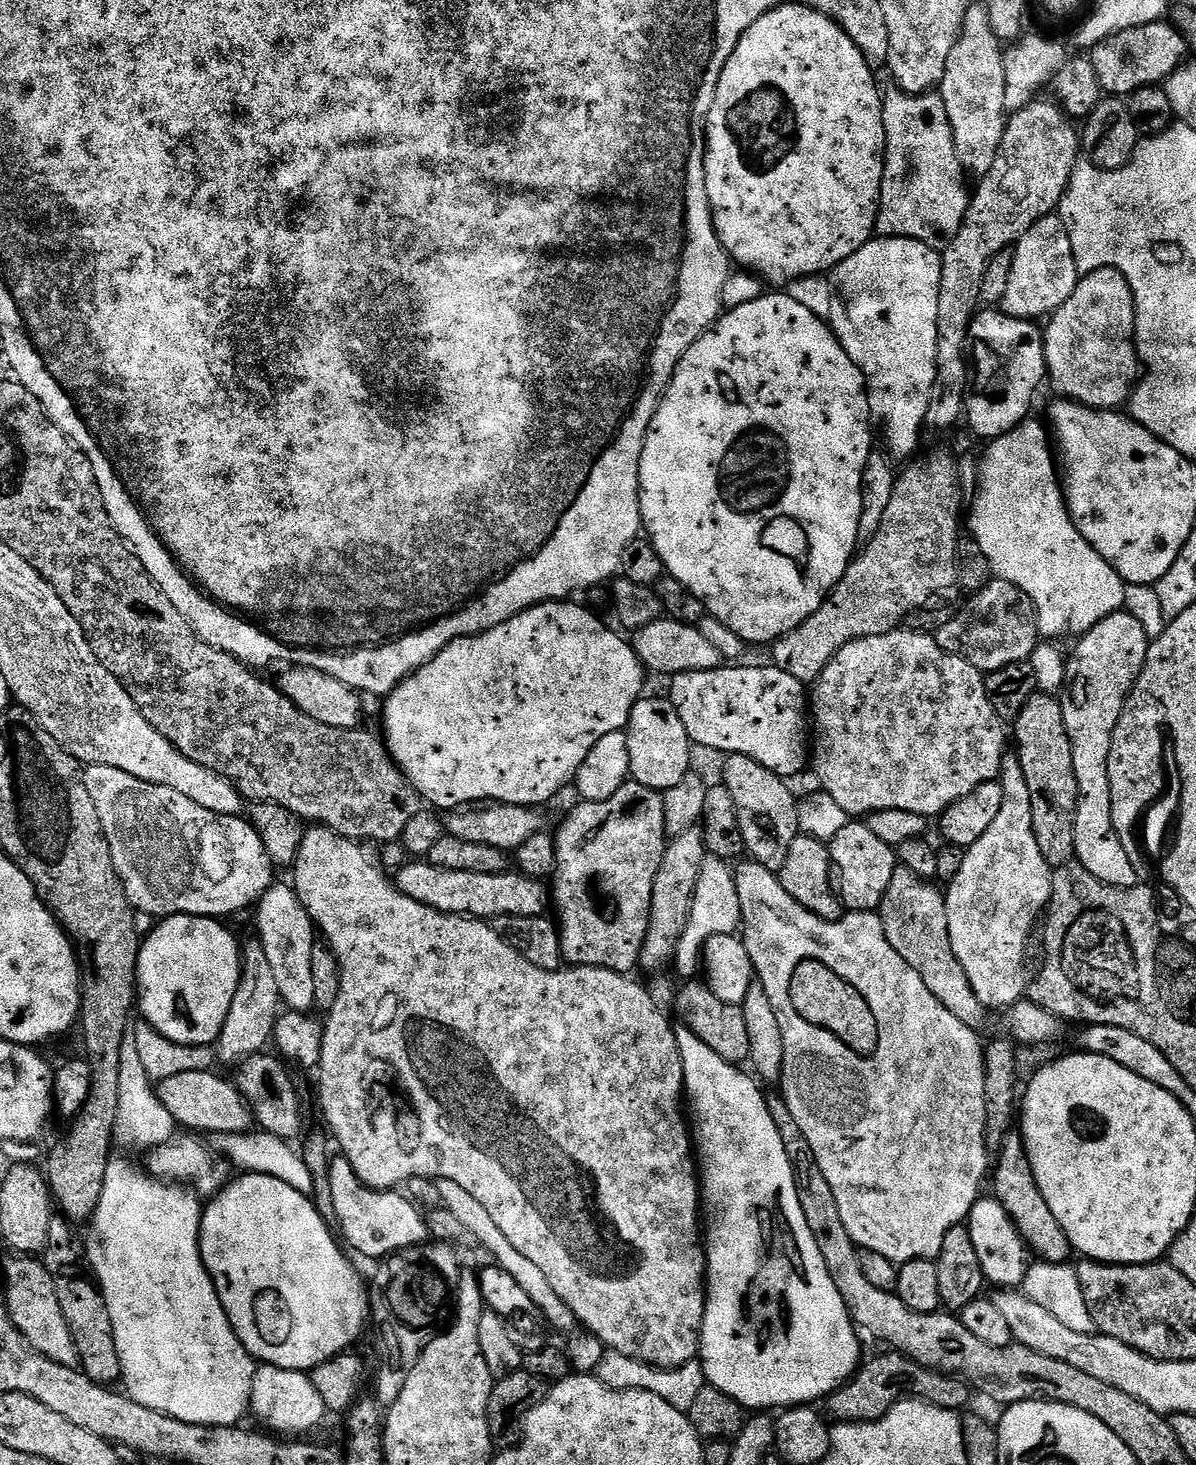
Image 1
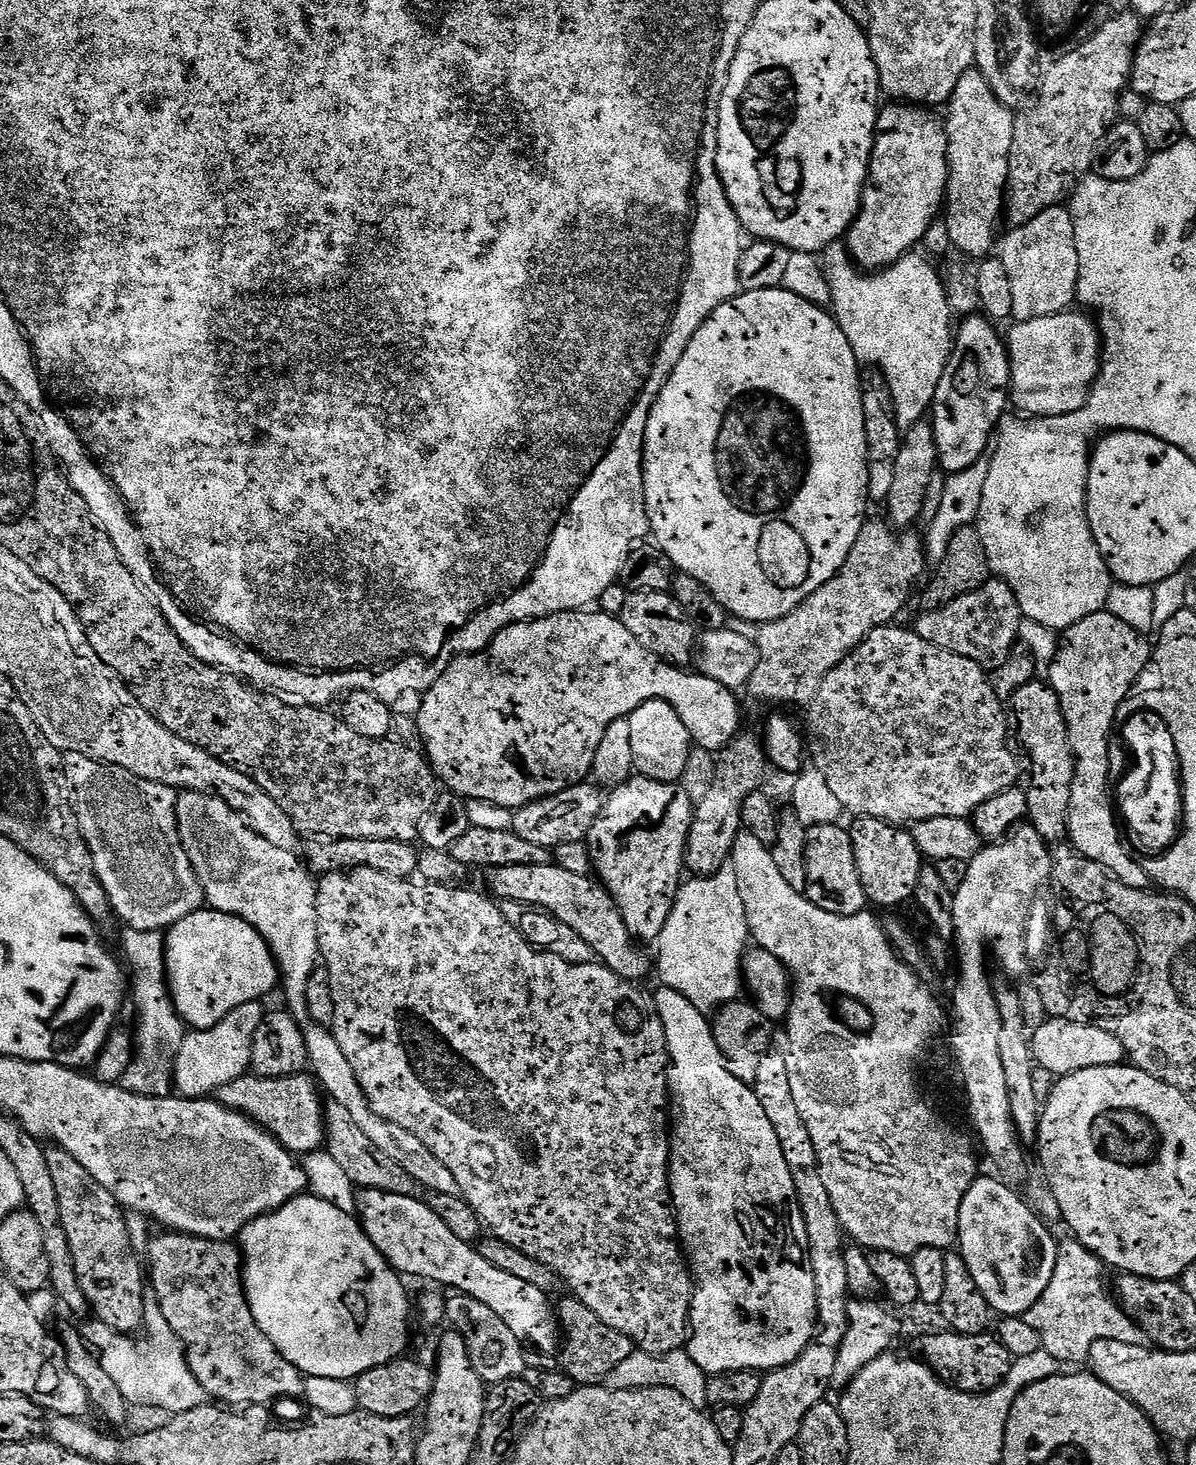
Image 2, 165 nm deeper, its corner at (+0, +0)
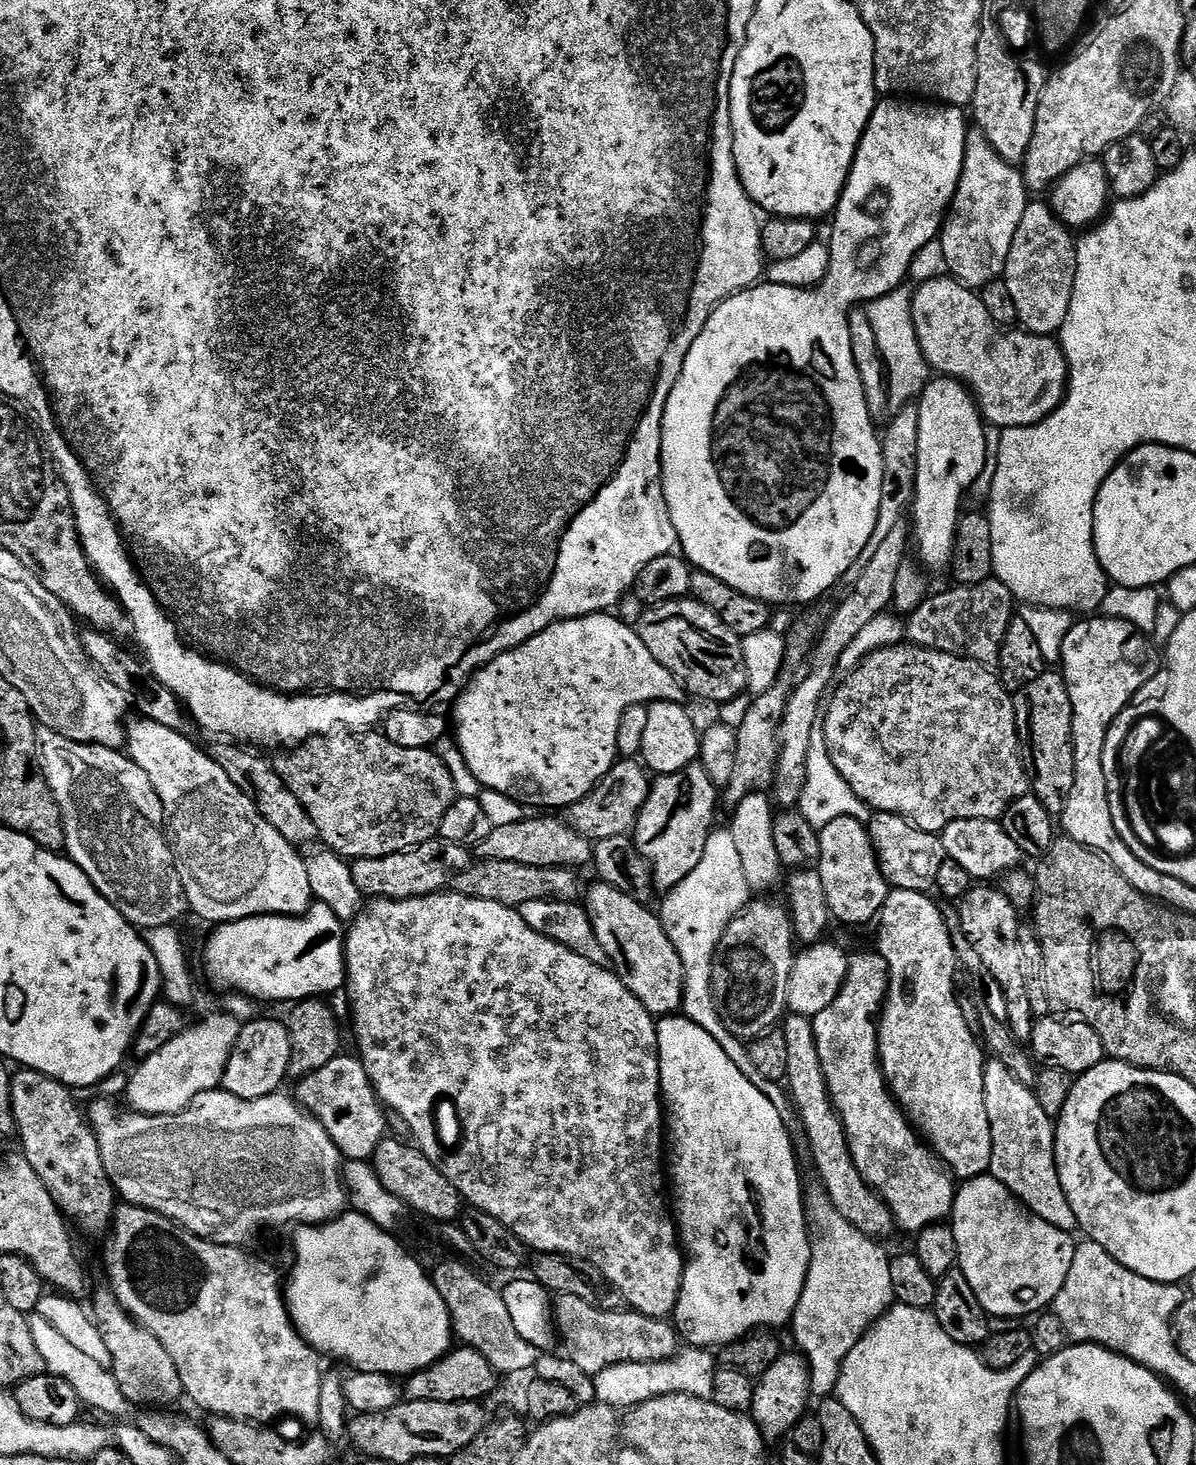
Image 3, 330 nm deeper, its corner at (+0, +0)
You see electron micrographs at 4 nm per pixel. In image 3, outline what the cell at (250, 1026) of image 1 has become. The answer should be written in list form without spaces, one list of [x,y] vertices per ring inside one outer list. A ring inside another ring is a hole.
[[[219,1015],[208,1016],[193,1028],[192,1025],[185,1027],[178,1038],[166,1042],[166,1046],[157,1048],[139,1061],[136,1073],[128,1076],[126,1101],[131,1111],[147,1116],[178,1114],[186,1110],[198,1094],[217,1091],[223,1085],[226,1062],[230,1062],[242,1025],[233,1016]]]

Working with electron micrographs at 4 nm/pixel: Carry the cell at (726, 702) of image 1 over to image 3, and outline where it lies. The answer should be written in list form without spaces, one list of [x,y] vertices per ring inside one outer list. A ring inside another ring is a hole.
[[[593,614],[590,616],[575,616],[573,620],[560,620],[550,625],[542,634],[534,634],[526,642],[522,642],[517,648],[503,652],[484,665],[483,668],[473,672],[468,683],[464,685],[459,696],[454,701],[452,716],[456,719],[456,733],[454,739],[462,752],[462,758],[466,760],[466,766],[470,768],[474,778],[478,778],[481,789],[497,792],[508,800],[517,800],[520,804],[529,804],[532,810],[566,810],[578,798],[586,798],[592,787],[601,780],[612,765],[618,759],[616,747],[618,746],[618,726],[622,722],[622,714],[630,710],[635,704],[649,705],[657,700],[674,700],[677,702],[685,699],[686,693],[679,682],[646,650],[642,638],[636,633],[635,627],[623,624],[616,614]]]

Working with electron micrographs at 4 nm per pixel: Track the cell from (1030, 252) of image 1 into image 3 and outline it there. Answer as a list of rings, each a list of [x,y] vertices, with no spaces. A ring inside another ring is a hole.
[[[1028,203],[1022,222],[1018,222],[1018,234],[1014,234],[1002,277],[1006,290],[1010,290],[1010,298],[1014,298],[1014,307],[1018,309],[1019,327],[1024,327],[1025,333],[1055,337],[1066,322],[1070,298],[1074,294],[1076,241],[1077,237],[1068,225],[1057,218],[1047,203]]]

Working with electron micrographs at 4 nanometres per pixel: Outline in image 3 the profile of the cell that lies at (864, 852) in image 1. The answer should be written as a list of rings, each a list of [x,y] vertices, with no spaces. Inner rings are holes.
[[[889,812],[875,813],[866,827],[876,851],[878,866],[889,886],[926,893],[935,889],[938,869],[946,859],[944,844],[937,833],[916,828],[906,818]]]

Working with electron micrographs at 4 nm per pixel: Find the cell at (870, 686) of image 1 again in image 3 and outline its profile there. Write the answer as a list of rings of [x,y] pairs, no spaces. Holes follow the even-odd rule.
[[[911,642],[896,644],[893,648],[883,648],[870,654],[847,678],[839,681],[838,687],[831,693],[826,704],[826,711],[823,713],[826,746],[830,750],[830,758],[838,770],[838,774],[842,774],[842,778],[846,778],[850,790],[854,790],[854,794],[858,794],[860,801],[867,804],[873,813],[898,814],[909,820],[914,827],[937,834],[943,832],[946,826],[950,826],[950,822],[970,818],[1000,820],[1012,803],[1018,798],[1029,795],[1030,792],[1028,773],[1024,771],[1024,761],[1020,755],[1020,735],[1016,729],[1016,711],[1012,705],[1013,699],[1013,693],[1004,688],[999,675],[991,667],[961,656],[939,652],[933,648],[917,648]]]

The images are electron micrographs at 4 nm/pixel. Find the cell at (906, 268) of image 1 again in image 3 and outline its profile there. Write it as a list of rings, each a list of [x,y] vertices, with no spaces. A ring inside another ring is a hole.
[[[900,286],[882,298],[871,301],[866,308],[874,334],[878,337],[878,350],[882,350],[884,364],[888,367],[888,402],[896,410],[909,407],[930,379],[928,362],[914,328],[912,298],[913,293]]]

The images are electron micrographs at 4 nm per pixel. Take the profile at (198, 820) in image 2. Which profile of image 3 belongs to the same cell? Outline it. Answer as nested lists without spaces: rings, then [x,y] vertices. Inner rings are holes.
[[[137,718],[133,724],[129,723],[126,728],[126,755],[138,766],[142,766],[142,770],[146,770],[146,778],[150,778],[150,786],[154,788],[158,798],[160,799],[160,810],[162,813],[162,831],[164,838],[168,842],[168,849],[172,855],[172,865],[178,874],[178,878],[184,887],[184,896],[188,900],[189,909],[194,913],[197,912],[204,920],[209,920],[209,925],[229,924],[231,920],[245,920],[251,916],[300,916],[307,912],[314,903],[314,897],[310,890],[310,878],[306,874],[306,866],[304,865],[304,856],[299,852],[297,845],[291,844],[286,838],[282,838],[282,834],[278,834],[278,830],[274,830],[269,822],[264,821],[258,814],[250,798],[246,798],[245,794],[234,784],[230,782],[230,778],[226,776],[221,766],[218,766],[213,758],[208,756],[207,751],[202,747],[194,744],[183,732],[175,732],[167,726],[159,725],[158,722],[145,718]]]

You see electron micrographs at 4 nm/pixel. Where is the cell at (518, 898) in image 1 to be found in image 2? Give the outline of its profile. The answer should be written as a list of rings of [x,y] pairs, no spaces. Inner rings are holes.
[[[555,862],[531,864],[530,866],[502,866],[491,869],[487,876],[489,888],[487,891],[497,901],[513,900],[529,909],[539,910],[552,916],[555,920],[566,922],[566,926],[570,926],[570,930],[574,930],[574,934],[578,934],[578,938],[584,939],[592,947],[596,960],[624,980],[640,982],[640,979],[650,972],[649,957],[647,960],[636,949],[637,941],[630,934],[630,930],[626,930],[626,922],[622,922],[622,914],[618,910],[614,898],[604,889],[603,884],[597,882],[592,876],[583,876],[582,874],[573,874],[571,870],[562,870],[562,866],[558,866]]]

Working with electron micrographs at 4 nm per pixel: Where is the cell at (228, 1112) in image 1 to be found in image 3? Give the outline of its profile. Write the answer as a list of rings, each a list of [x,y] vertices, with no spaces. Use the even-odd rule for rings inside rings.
[[[341,1054],[336,1056],[322,1070],[314,1070],[296,1085],[294,1099],[300,1107],[311,1114],[315,1120],[322,1122],[326,1134],[338,1146],[345,1161],[371,1161],[376,1155],[378,1146],[389,1135],[388,1120],[384,1117],[385,1105],[381,1104],[376,1091],[372,1089],[363,1062],[355,1055]]]

